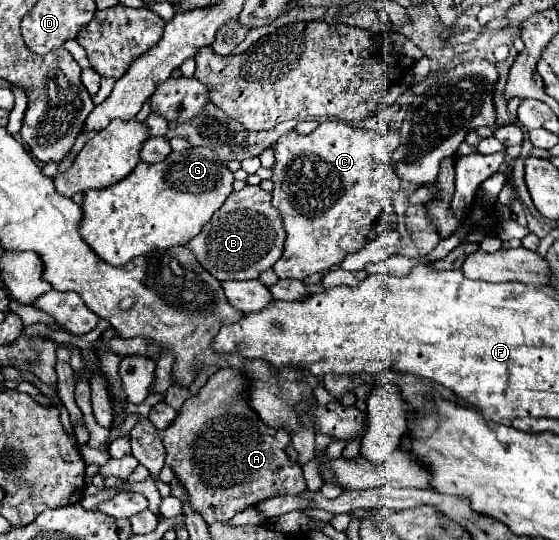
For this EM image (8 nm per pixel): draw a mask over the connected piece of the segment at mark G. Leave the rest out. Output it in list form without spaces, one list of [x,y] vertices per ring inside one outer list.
[[[190,147],[184,151],[172,151],[164,161],[148,165],[138,163],[136,169],[112,189],[100,189],[100,191],[86,191],[84,193],[84,217],[80,225],[80,233],[84,241],[94,249],[94,253],[104,259],[110,265],[124,265],[132,261],[134,257],[140,257],[150,251],[170,249],[178,245],[186,245],[192,237],[196,237],[202,227],[210,221],[216,209],[222,207],[226,197],[232,193],[234,175],[222,163],[212,149],[206,147]]]

